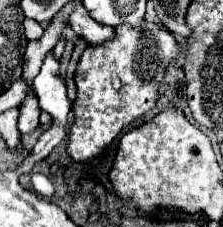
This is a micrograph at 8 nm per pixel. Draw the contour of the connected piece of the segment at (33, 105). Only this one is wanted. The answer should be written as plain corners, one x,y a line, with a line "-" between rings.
30,89
30,95
20,105
20,131
32,133
38,127
38,117
40,117
40,107
38,107
34,91

